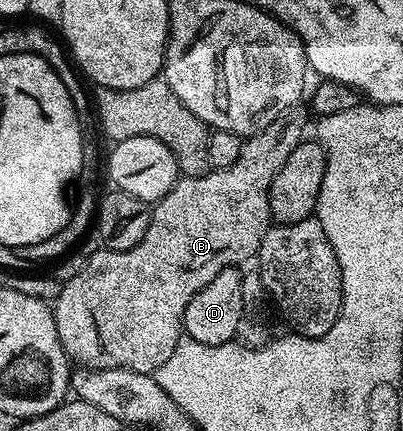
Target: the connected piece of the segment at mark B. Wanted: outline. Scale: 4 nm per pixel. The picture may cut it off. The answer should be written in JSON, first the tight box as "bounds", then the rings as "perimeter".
{"bounds":[52,111,305,375],"perimeter":[[[293,111],[288,116],[282,115],[278,117],[262,133],[256,133],[254,137],[248,138],[242,144],[239,159],[235,159],[235,163],[231,163],[231,167],[213,169],[208,173],[204,173],[201,177],[182,176],[178,180],[176,187],[164,199],[152,206],[151,212],[153,218],[147,227],[147,235],[143,235],[141,242],[127,251],[98,248],[96,250],[97,253],[90,255],[89,262],[70,281],[66,285],[62,284],[60,286],[55,298],[55,304],[52,306],[52,311],[53,318],[57,324],[57,330],[59,331],[61,345],[65,348],[65,352],[69,354],[70,358],[77,360],[78,357],[81,360],[80,364],[82,366],[94,369],[130,369],[136,373],[147,373],[150,375],[156,374],[157,369],[163,367],[163,363],[167,363],[167,359],[171,359],[171,351],[175,351],[175,347],[180,343],[183,336],[187,303],[191,303],[191,299],[195,294],[203,291],[224,269],[244,266],[244,261],[249,261],[252,257],[254,260],[258,256],[265,233],[269,230],[271,224],[271,214],[269,211],[271,183],[275,179],[275,175],[279,175],[279,167],[283,167],[283,163],[287,163],[287,159],[291,156],[291,151],[295,151],[297,144],[303,140],[301,124],[304,123],[305,117],[303,114],[297,112]]]}

